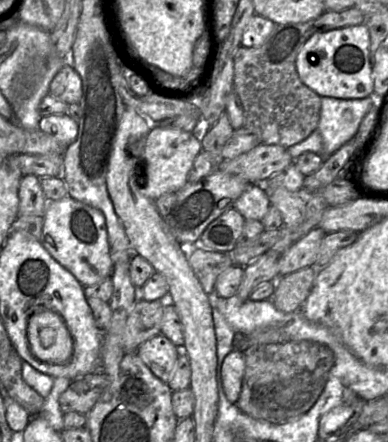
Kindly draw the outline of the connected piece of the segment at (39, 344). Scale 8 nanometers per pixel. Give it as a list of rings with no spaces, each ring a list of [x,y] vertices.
[[[51,310],[29,317],[27,338],[31,352],[41,361],[65,364],[73,354],[73,338],[62,317]]]

